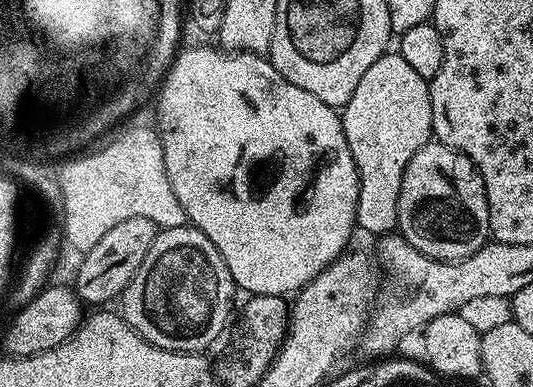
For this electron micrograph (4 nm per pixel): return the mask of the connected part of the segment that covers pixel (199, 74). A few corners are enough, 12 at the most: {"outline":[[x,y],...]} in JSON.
{"outline":[[178,53],[156,96],[187,221],[246,294],[356,232],[341,115],[265,55]]}

